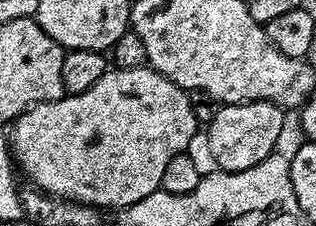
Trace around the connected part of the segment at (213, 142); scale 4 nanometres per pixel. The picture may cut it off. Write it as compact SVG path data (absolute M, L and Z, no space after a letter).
M224 106L203 129L204 144L212 159L211 171L217 176L250 174L262 162L277 155L280 144L281 113L267 106Z

